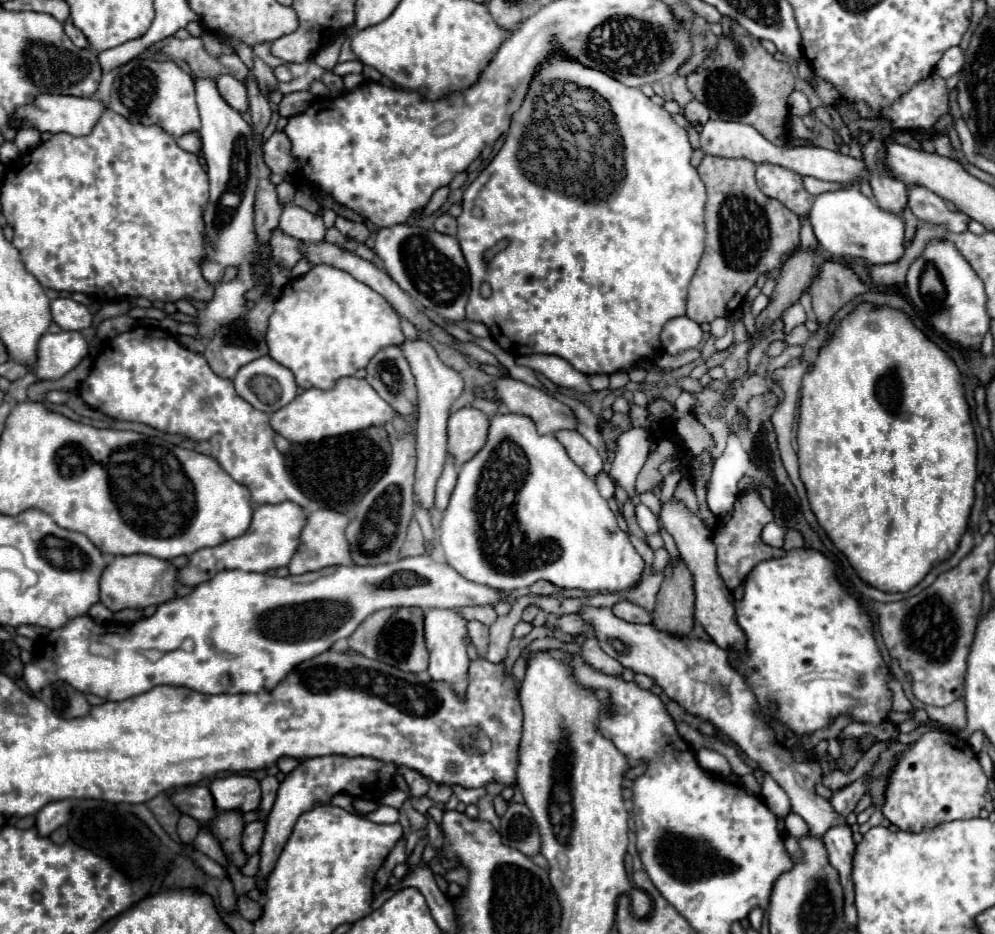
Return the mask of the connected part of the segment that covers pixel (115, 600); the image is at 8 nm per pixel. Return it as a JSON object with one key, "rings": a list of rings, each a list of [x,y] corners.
{"rings":[[[118,555],[112,563],[106,565],[100,577],[100,603],[110,611],[122,609],[140,609],[148,605],[160,605],[174,599],[176,591],[176,567],[168,561],[150,557],[150,555]]]}

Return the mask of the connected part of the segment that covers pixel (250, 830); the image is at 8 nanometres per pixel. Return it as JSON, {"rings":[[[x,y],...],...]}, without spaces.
{"rings":[[[252,821],[244,827],[242,833],[242,849],[244,853],[250,857],[254,853],[258,853],[260,845],[262,845],[262,837],[264,837],[264,821]]]}

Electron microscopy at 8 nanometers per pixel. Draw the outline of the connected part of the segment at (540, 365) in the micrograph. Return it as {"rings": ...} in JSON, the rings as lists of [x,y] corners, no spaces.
{"rings":[[[528,355],[528,357],[516,359],[516,363],[532,367],[534,371],[546,373],[546,377],[552,383],[556,383],[558,387],[568,387],[568,389],[574,389],[574,391],[584,393],[584,395],[594,393],[594,389],[588,383],[588,377],[584,373],[572,369],[572,365],[568,365],[568,361],[564,361],[562,357],[556,357],[556,355]]]}

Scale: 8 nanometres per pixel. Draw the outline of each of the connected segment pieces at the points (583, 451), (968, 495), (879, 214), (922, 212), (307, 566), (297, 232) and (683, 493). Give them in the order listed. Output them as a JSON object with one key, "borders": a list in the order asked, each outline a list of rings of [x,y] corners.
{"borders":[[[[562,429],[556,433],[556,439],[564,445],[566,453],[570,455],[570,459],[590,477],[590,479],[596,479],[602,471],[604,471],[604,465],[602,465],[602,459],[598,455],[598,451],[578,433],[578,431],[568,431],[568,429]]],[[[868,303],[858,305],[830,337],[830,341],[820,349],[816,363],[804,375],[802,399],[800,399],[800,419],[798,419],[798,461],[800,479],[806,485],[810,509],[816,515],[820,527],[826,531],[828,539],[840,549],[850,561],[858,577],[884,593],[906,593],[916,587],[936,563],[946,561],[960,545],[960,537],[966,533],[970,509],[974,503],[974,483],[976,483],[976,437],[970,421],[970,409],[964,399],[964,389],[960,385],[960,373],[954,361],[936,347],[926,335],[912,325],[912,321],[894,309],[876,309]]],[[[858,187],[828,191],[816,197],[810,211],[814,235],[834,259],[864,259],[870,265],[894,263],[904,253],[904,219],[898,213],[880,209],[872,199],[864,197]]],[[[908,185],[908,205],[918,219],[946,225],[952,233],[966,231],[966,225],[970,221],[968,215],[950,211],[942,197],[938,197],[930,189],[924,189],[922,185]]],[[[318,509],[308,513],[306,525],[300,533],[300,545],[288,565],[290,575],[302,575],[308,571],[318,571],[322,567],[330,567],[330,565],[350,565],[350,549],[348,549],[348,541],[344,537],[344,529],[350,523],[350,519],[342,513],[330,511],[330,509]]],[[[286,205],[280,215],[278,225],[286,235],[304,241],[304,243],[322,243],[326,227],[322,223],[320,215],[308,213],[306,209],[298,205]]],[[[684,477],[684,479],[678,483],[678,487],[676,487],[676,491],[674,491],[674,499],[684,501],[684,503],[688,505],[688,509],[694,511],[694,513],[698,511],[698,501],[696,501],[696,495],[694,495],[694,491],[692,491],[692,483],[690,483],[688,477]]]]}

